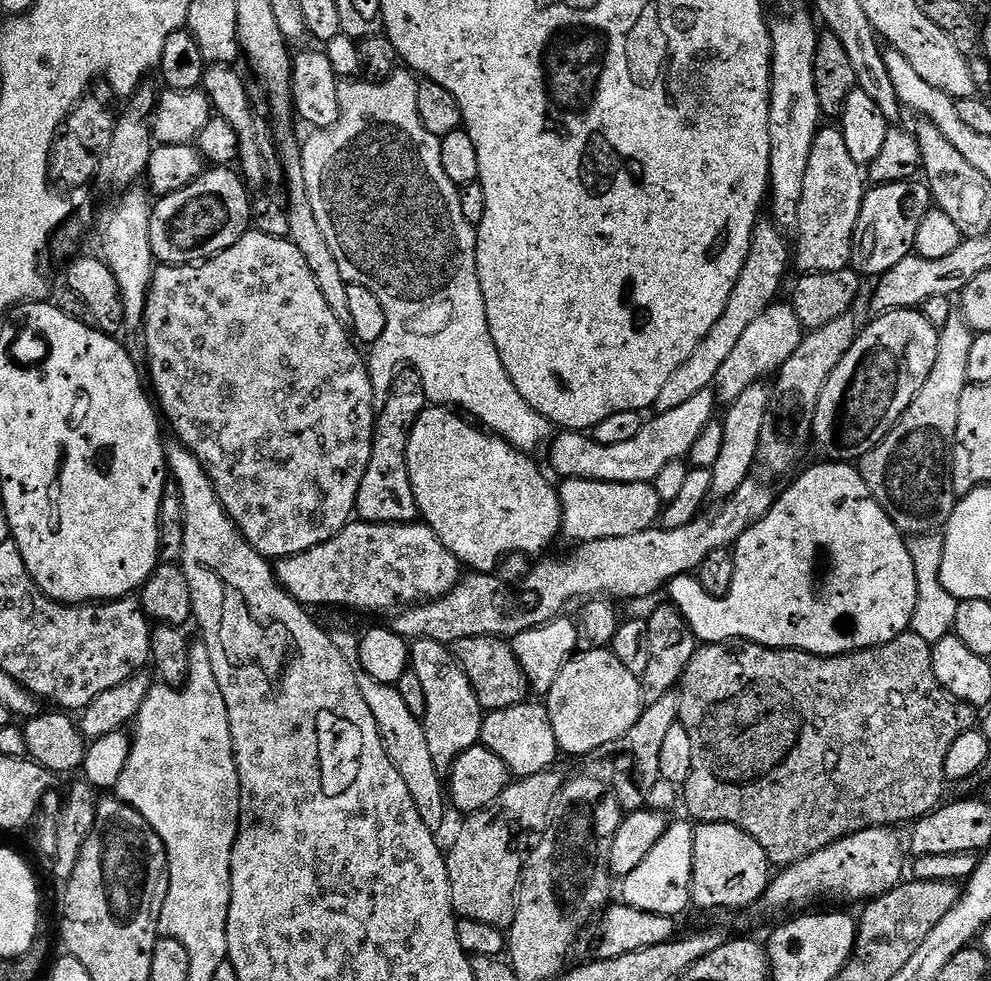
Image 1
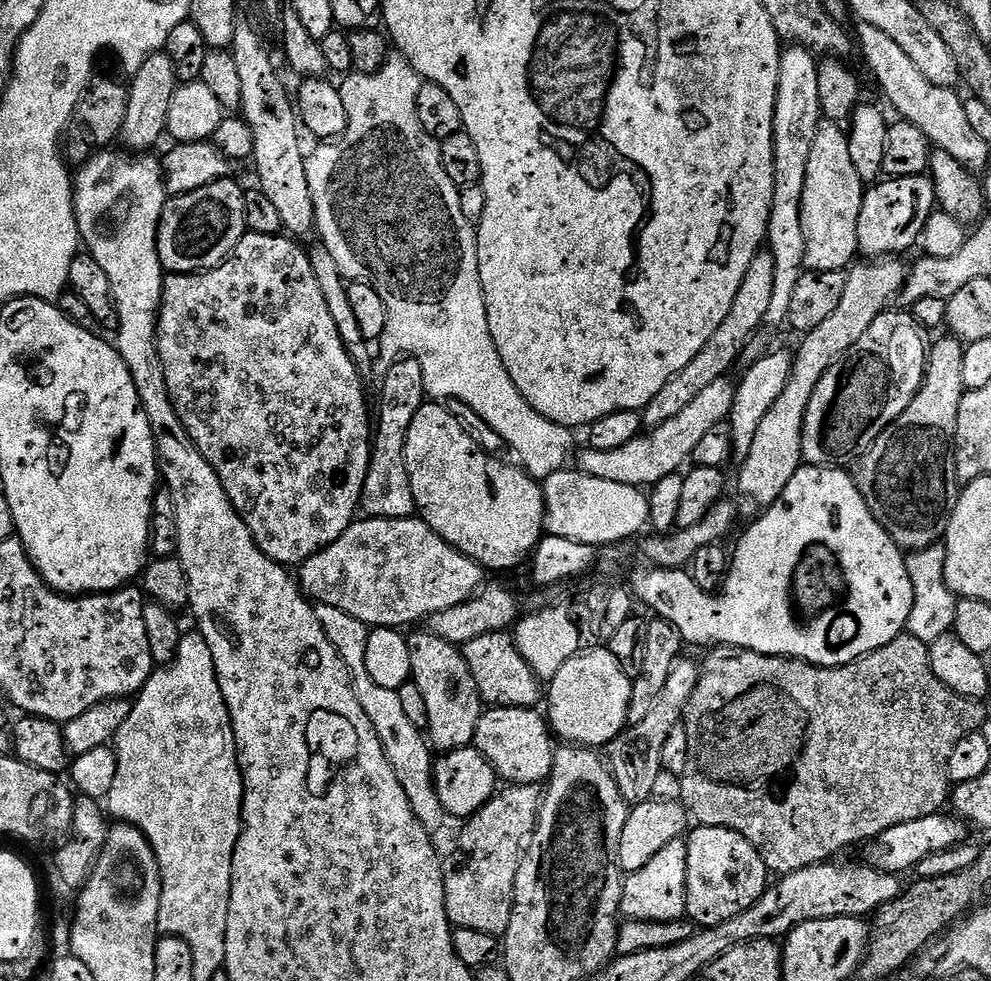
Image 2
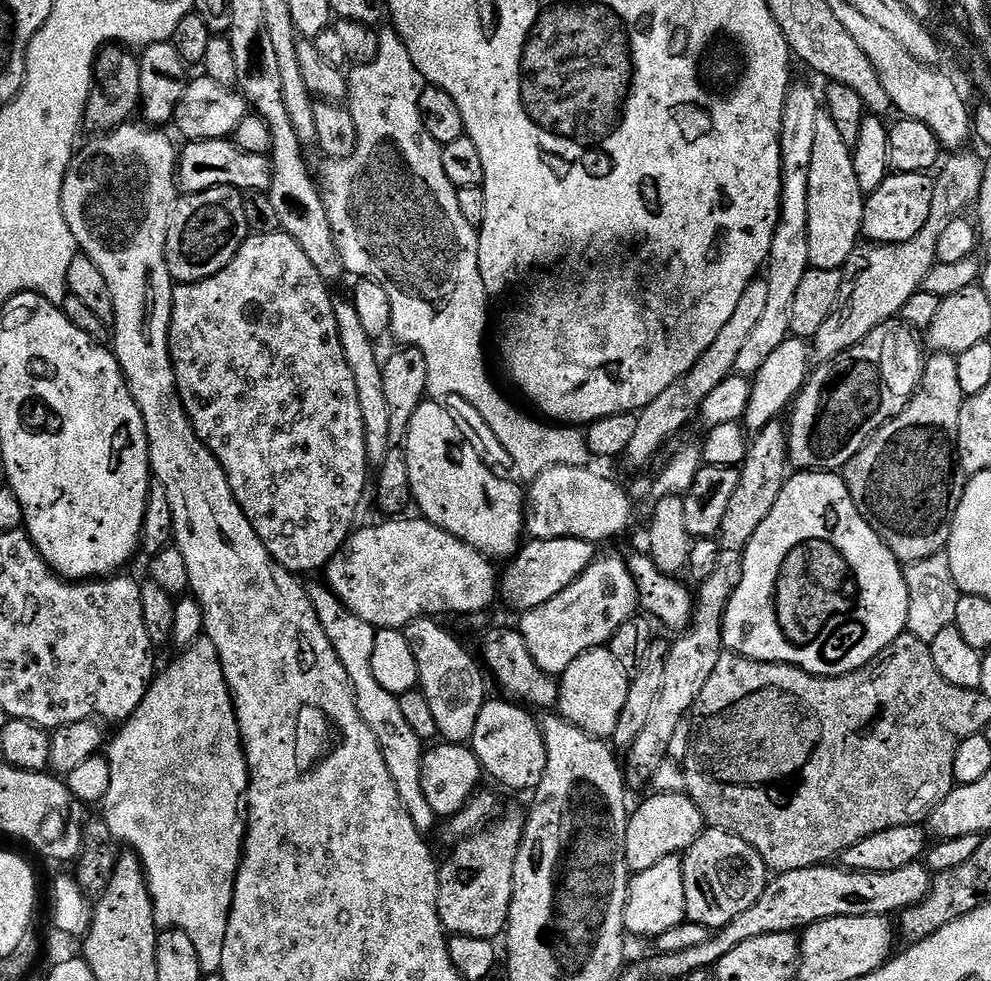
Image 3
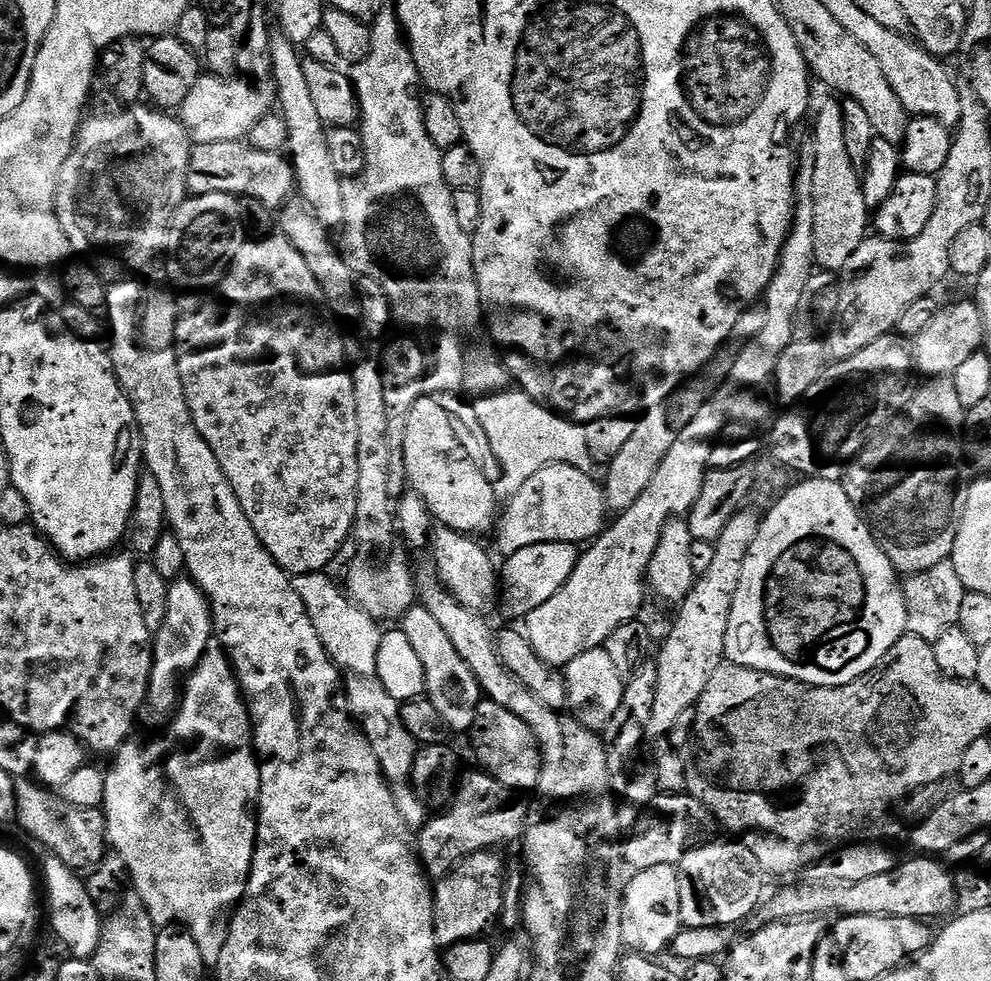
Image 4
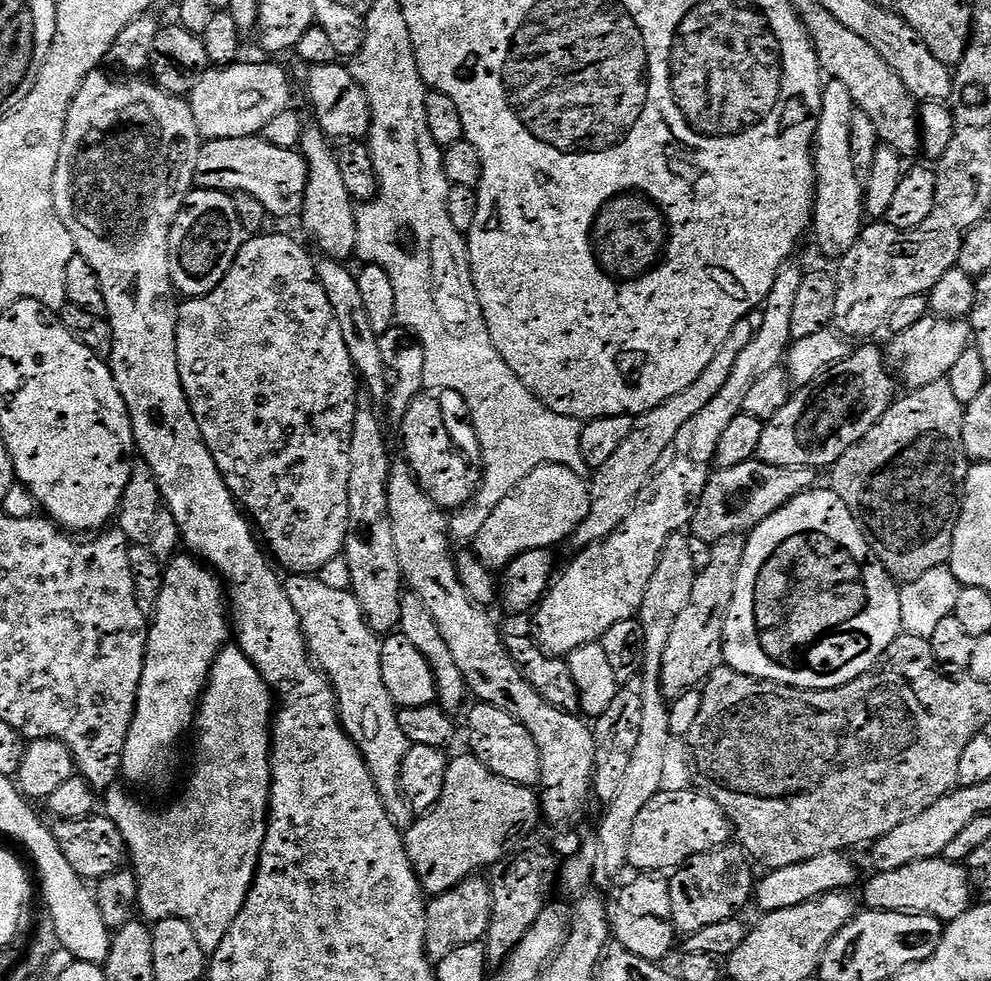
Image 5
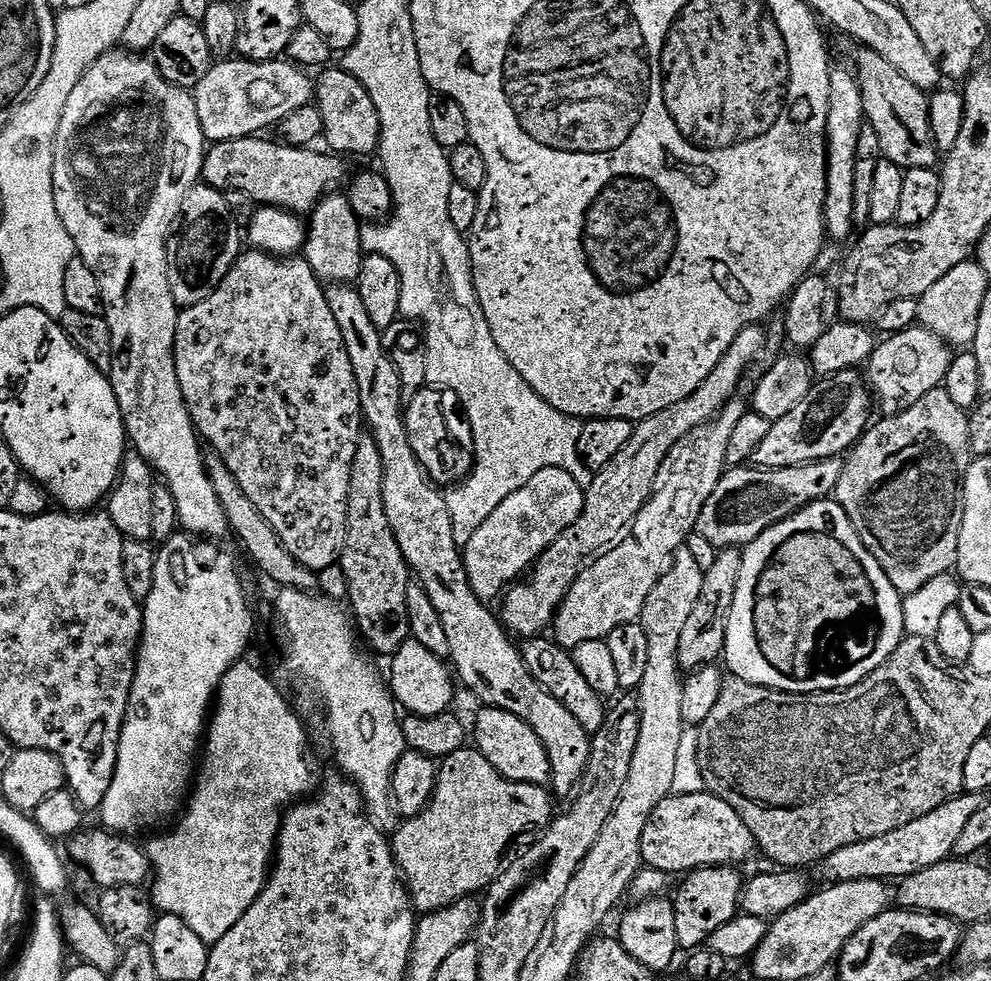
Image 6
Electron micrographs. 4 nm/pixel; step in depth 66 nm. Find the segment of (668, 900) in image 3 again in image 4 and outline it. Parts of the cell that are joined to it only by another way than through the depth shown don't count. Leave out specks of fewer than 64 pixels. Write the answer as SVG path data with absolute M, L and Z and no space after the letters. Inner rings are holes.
M667 864L666 866L650 866L649 868L639 869L633 876L636 877L634 877L633 880L631 877L624 885L624 901L622 902L622 938L624 939L624 943L636 954L658 956L658 953L660 952L667 953L672 947L674 938L678 938L678 934L682 927L682 910L680 909L680 874L677 865Z

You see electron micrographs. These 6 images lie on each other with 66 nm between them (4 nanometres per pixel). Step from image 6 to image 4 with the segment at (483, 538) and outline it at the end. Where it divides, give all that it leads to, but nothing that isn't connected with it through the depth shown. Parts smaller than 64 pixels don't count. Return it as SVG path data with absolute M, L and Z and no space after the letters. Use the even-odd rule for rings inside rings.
M551 464L517 487L494 532L503 555L512 556L535 543L562 542L580 546L595 540L609 523L610 509L603 483L594 477L592 472L583 472L569 464Z

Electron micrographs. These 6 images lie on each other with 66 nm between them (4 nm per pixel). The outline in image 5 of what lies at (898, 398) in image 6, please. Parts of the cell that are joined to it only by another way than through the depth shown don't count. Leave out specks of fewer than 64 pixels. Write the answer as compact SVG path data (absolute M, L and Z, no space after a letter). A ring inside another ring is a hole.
M927 314L916 320L905 332L900 332L886 348L886 360L891 371L898 377L901 385L909 384L908 388L917 390L930 386L930 382L945 379L950 370L954 370L954 362L969 351L974 337L967 319L946 320L935 314Z

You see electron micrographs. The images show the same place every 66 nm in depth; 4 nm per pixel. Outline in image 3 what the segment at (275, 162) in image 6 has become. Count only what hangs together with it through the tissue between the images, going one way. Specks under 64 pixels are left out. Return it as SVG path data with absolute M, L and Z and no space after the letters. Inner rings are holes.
M231 139L190 140L178 152L176 178L181 193L201 192L218 186L238 188L247 194L267 192L272 184L272 161L268 156L246 154Z

